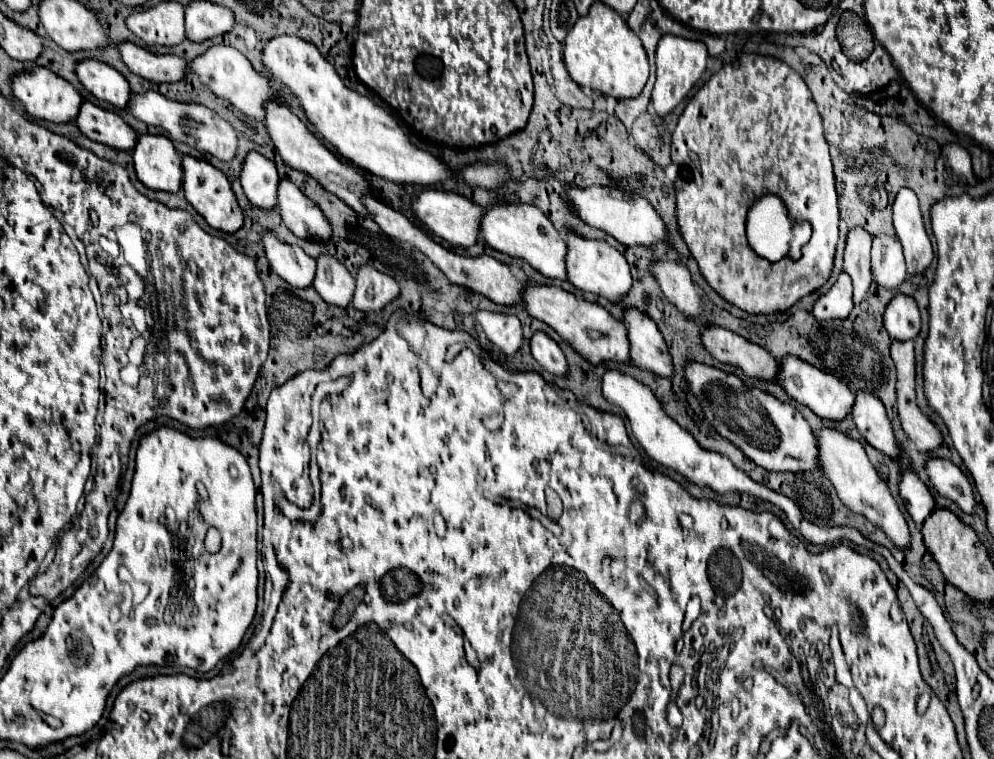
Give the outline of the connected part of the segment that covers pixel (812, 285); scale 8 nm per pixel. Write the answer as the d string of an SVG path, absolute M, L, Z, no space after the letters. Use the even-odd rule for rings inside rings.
M742 55L740 59L736 59L730 65L724 65L686 105L676 131L674 131L674 145L672 145L672 161L678 167L678 177L676 177L676 201L678 201L678 225L682 231L684 241L688 243L694 259L700 265L702 275L706 277L706 281L710 283L712 289L716 289L726 301L734 303L736 307L748 311L748 313L774 313L774 311L784 311L788 307L792 307L798 299L806 297L808 293L820 289L832 271L834 265L834 251L836 251L836 241L838 241L838 193L834 187L834 173L832 173L832 161L828 155L828 145L824 141L824 131L822 131L822 119L818 113L818 107L812 99L810 89L806 87L804 79L792 69L788 67L784 61L778 61L774 57L764 57L764 55ZM762 195L776 195L784 201L788 215L790 217L802 217L810 223L812 227L812 237L810 243L804 247L802 257L798 261L792 259L780 259L778 263L770 263L768 259L762 259L748 243L748 235L746 235L746 219L748 219L748 211L750 207L762 197Z

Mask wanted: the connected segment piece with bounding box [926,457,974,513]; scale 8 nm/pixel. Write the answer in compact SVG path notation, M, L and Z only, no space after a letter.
M930 457L926 461L926 473L938 495L942 495L948 501L954 501L964 513L972 513L974 509L974 495L968 479L962 475L962 471L952 465L952 461Z

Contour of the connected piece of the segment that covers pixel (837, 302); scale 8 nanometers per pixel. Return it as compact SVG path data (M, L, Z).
M840 273L838 281L830 287L828 293L820 295L814 305L814 317L818 321L826 319L844 319L852 311L852 281L846 273Z

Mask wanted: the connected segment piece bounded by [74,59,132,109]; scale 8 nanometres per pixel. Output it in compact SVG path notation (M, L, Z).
M84 59L74 65L74 71L86 91L90 91L96 99L124 109L124 103L128 103L128 95L132 91L128 81L114 67L96 59Z

